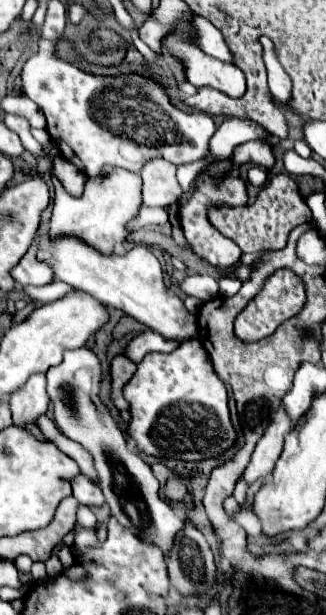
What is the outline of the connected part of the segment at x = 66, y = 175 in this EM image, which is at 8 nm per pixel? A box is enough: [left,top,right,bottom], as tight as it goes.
[54,157,86,193]

